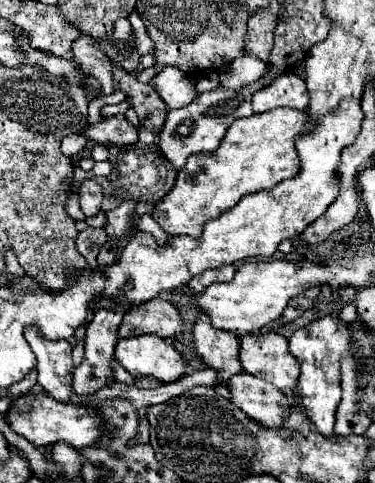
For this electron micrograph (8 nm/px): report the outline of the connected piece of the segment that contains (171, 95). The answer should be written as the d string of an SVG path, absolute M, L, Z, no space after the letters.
M163 68L159 74L155 74L155 82L159 96L171 110L191 104L191 100L197 96L195 84L191 84L189 76L179 68Z

